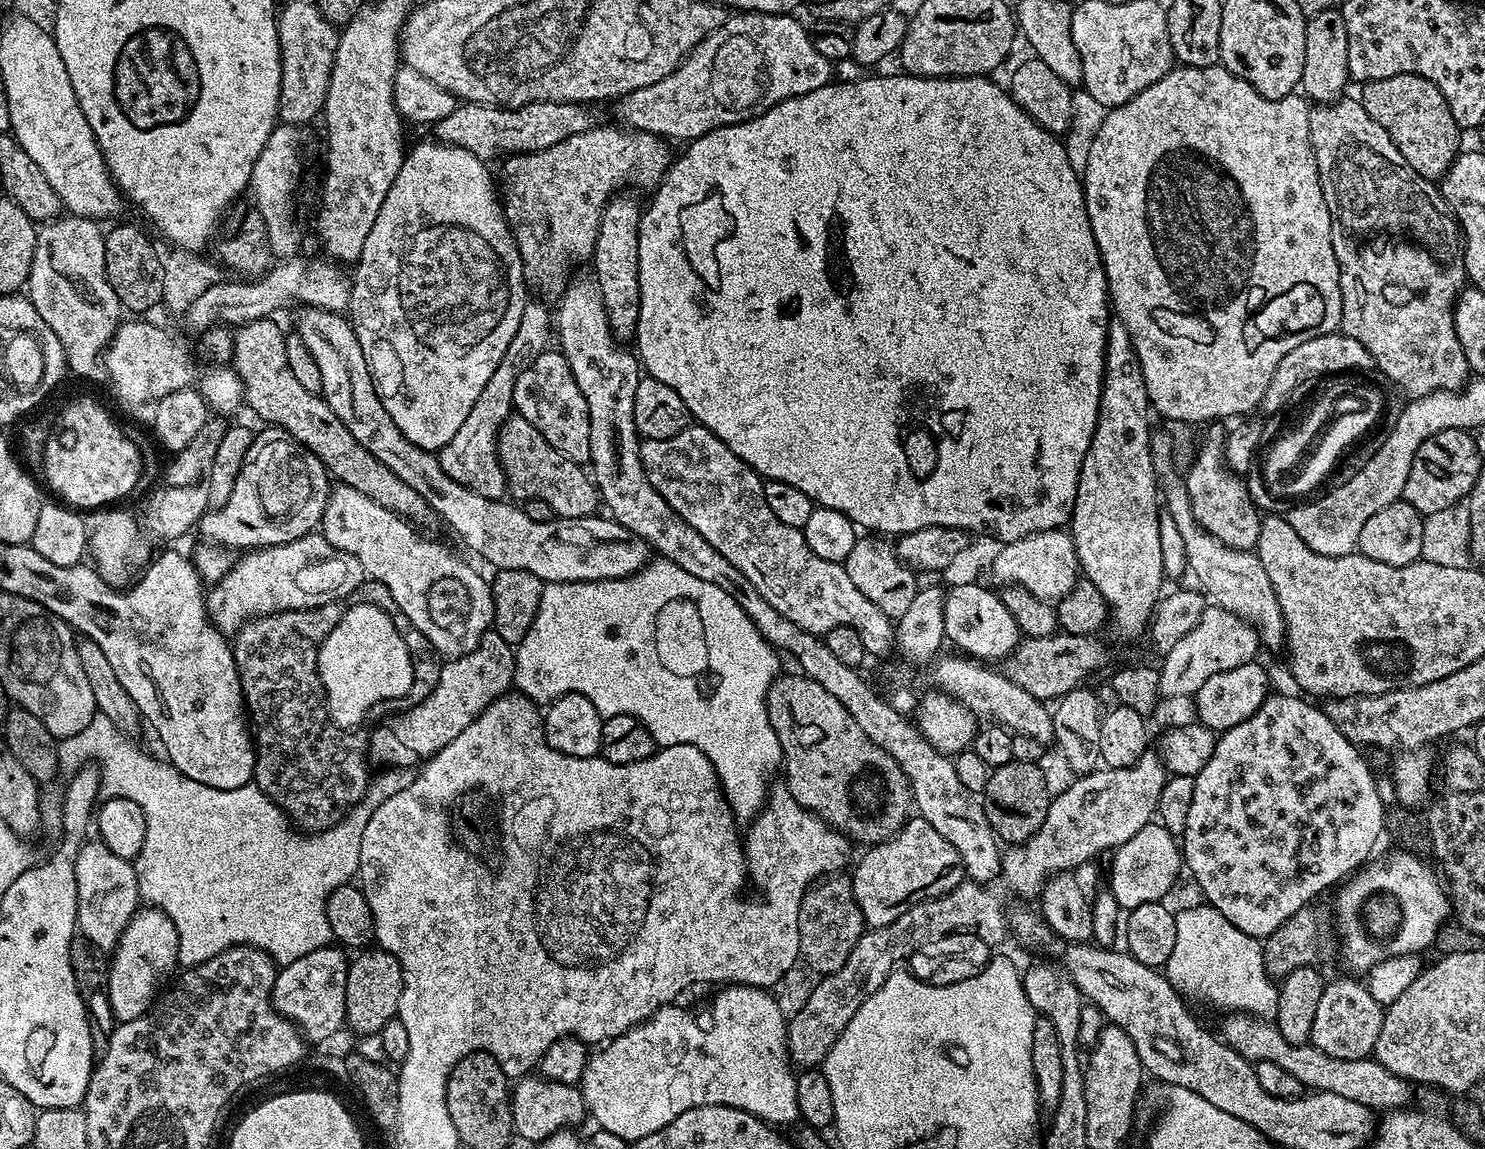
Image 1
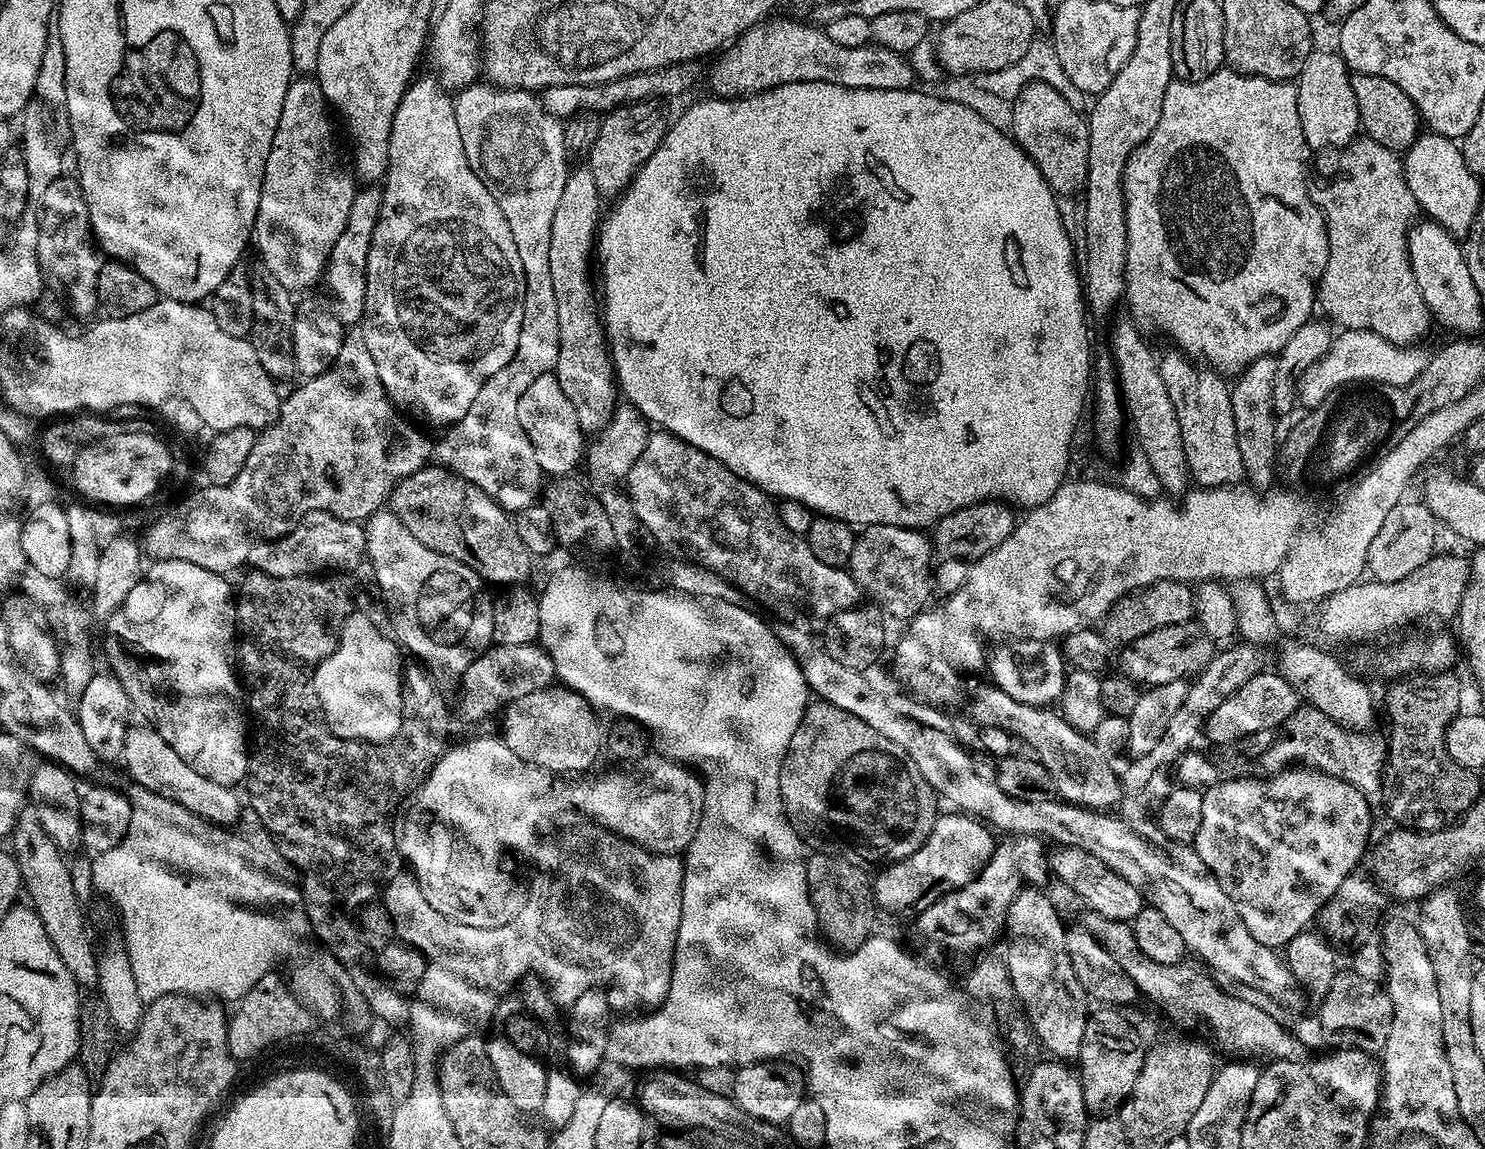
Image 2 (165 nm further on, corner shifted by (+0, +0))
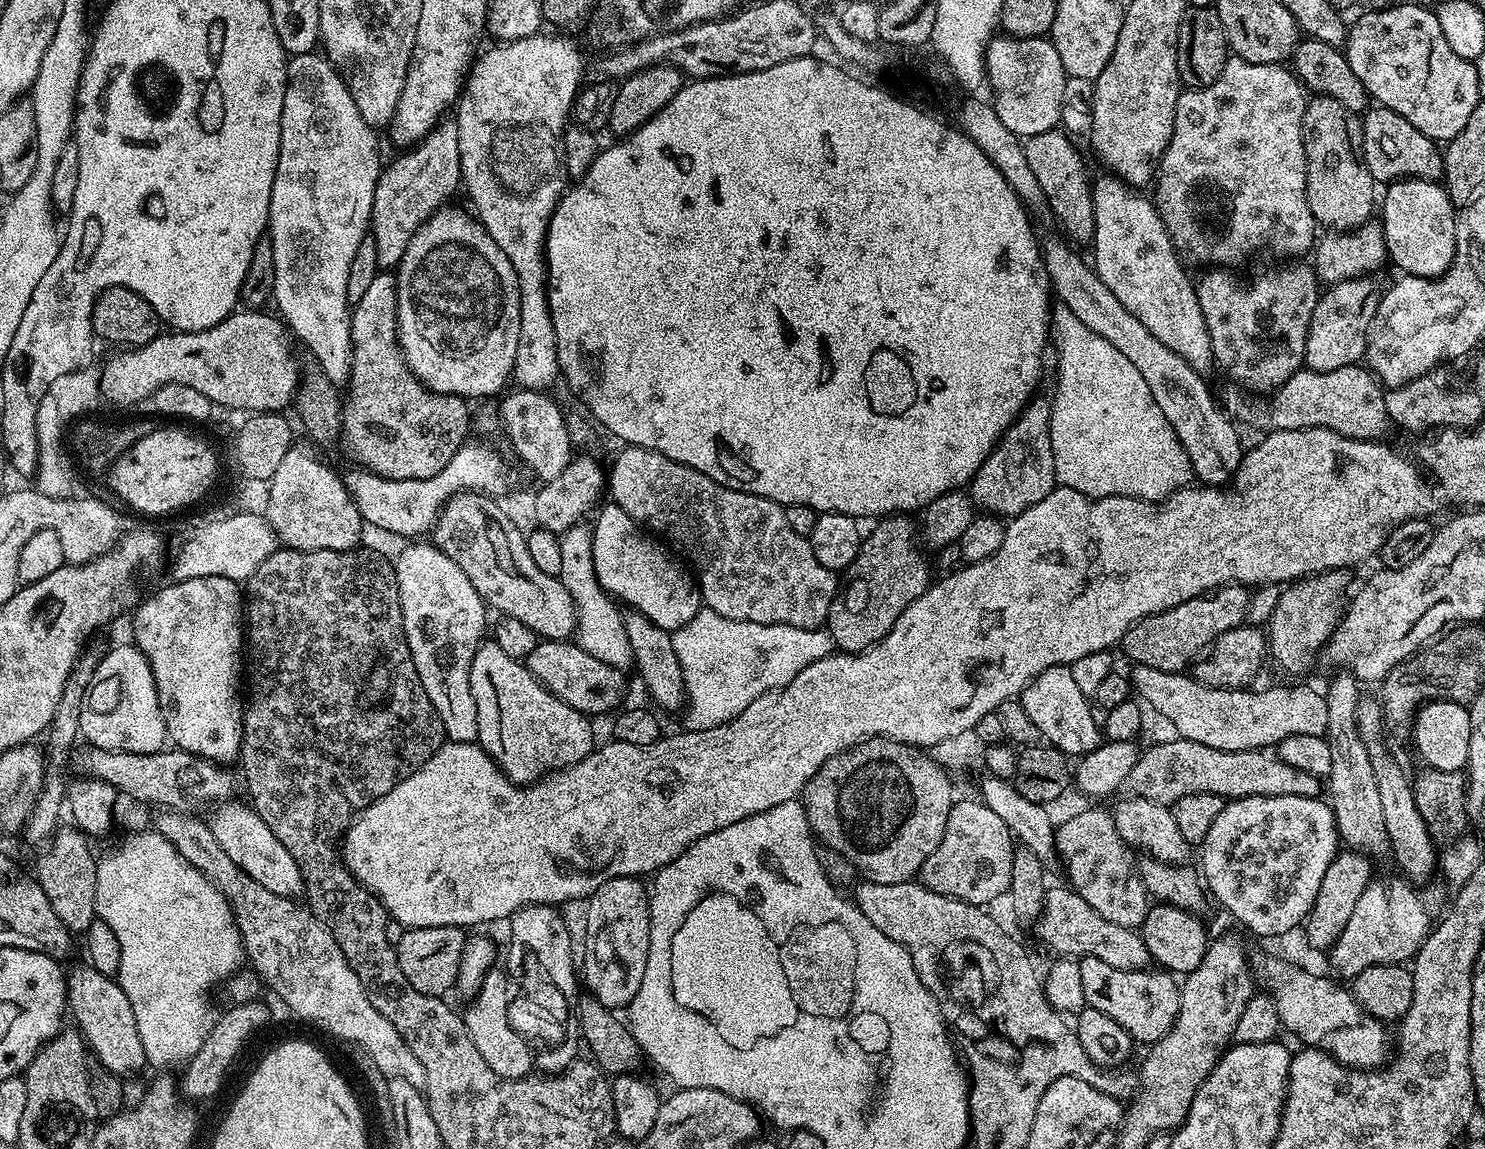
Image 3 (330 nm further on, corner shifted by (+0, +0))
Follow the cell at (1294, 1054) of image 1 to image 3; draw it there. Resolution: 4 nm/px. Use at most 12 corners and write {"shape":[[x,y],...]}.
{"shape":[[1071,886],[1047,889],[1040,936],[1061,957],[1149,967],[1137,929]]}

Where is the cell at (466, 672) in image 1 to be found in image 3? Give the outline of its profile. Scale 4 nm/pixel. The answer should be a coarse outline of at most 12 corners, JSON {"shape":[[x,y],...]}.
{"shape":[[571,639],[540,640],[526,666],[586,717],[621,707],[625,673]]}

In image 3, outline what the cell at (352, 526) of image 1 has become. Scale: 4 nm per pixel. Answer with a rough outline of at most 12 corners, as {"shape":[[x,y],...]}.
{"shape":[[431,542],[394,560],[402,626],[445,737],[478,741],[470,662],[490,612]]}

